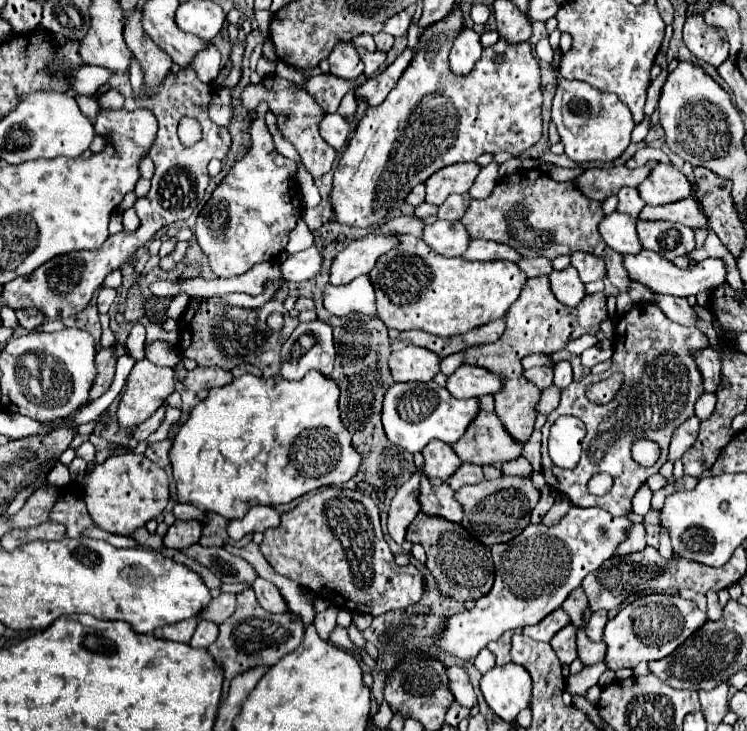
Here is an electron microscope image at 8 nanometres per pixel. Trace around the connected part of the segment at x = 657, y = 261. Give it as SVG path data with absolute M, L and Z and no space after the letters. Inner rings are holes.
M641 250L637 256L623 256L623 264L629 274L629 280L647 286L655 294L671 294L671 296L689 296L689 294L697 294L701 290L711 292L713 288L717 288L725 282L725 274L727 274L725 264L717 258L707 258L703 262L691 264L689 268L681 270L673 262L665 260L663 256L659 256L657 252L651 252L651 250Z

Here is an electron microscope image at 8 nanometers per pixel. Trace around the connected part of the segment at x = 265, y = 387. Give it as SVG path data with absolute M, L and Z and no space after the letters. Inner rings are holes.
M309 372L305 374L299 382L289 382L283 380L281 376L275 378L257 378L251 374L245 374L241 378L235 378L231 384L223 386L223 388L211 388L209 396L205 400L201 400L193 410L191 416L187 418L187 422L179 428L173 446L169 450L169 460L171 460L171 468L173 468L173 478L177 482L177 500L181 504L193 504L205 512L213 512L219 514L227 520L235 520L235 518L243 518L247 514L247 510L251 506L277 506L277 504L289 504L291 500L317 490L321 486L331 486L331 484L343 484L347 480L351 480L361 464L361 454L355 452L355 448L351 446L351 434L347 432L347 428L343 426L341 418L339 418L339 408L337 408L337 400L339 400L339 390L337 384L319 374L319 372Z

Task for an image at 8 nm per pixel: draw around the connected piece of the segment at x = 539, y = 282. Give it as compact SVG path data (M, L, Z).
M547 276L527 278L525 290L521 290L521 296L511 304L505 318L507 318L507 328L503 336L497 342L467 348L465 364L481 366L493 372L495 376L501 376L503 388L501 392L493 394L495 414L499 416L509 436L513 436L513 440L519 440L519 444L525 444L535 426L535 416L537 416L535 406L541 398L541 390L535 384L525 382L521 360L529 354L553 354L557 350L563 350L569 340L575 340L583 334L597 334L601 320L607 318L605 294L603 292L589 294L575 308L569 308L553 296Z

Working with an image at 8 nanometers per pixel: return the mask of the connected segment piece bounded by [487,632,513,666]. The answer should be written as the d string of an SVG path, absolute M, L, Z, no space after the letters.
M505 632L499 640L495 640L495 642L491 642L491 644L487 646L487 648L495 654L499 666L511 662L511 654L509 654L509 652L511 652L511 636L513 636L513 632Z

